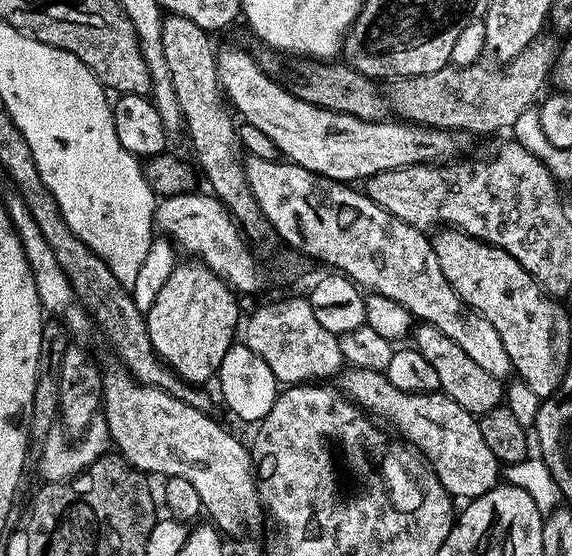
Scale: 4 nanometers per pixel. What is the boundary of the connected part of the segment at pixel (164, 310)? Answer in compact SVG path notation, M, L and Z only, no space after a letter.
M176 265L173 269L173 273L169 273L169 281L165 281L165 286L161 288L161 293L157 293L157 301L153 301L153 305L145 312L149 341L152 342L152 347L155 350L155 354L159 359L163 360L168 367L171 368L184 382L192 385L203 385L206 379L214 380L216 378L221 361L225 357L225 353L236 342L237 336L235 336L235 322L239 319L239 303L236 292L232 288L228 287L210 267L206 265L195 265L199 267L183 267L183 265Z

